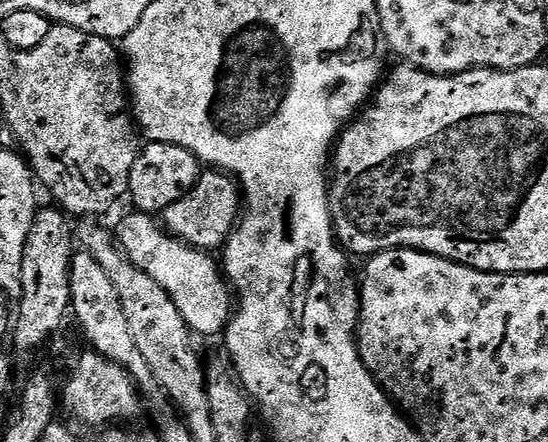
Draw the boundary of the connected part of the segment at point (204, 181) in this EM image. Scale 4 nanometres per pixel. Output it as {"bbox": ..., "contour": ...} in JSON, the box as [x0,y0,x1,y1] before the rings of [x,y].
{"bbox":[164,170,244,249],"contour":[[[206,170],[199,175],[196,186],[192,186],[192,190],[184,194],[184,198],[166,208],[164,227],[170,235],[177,236],[179,240],[193,245],[194,248],[221,249],[238,227],[243,208],[244,196],[238,181],[221,170]]]}

